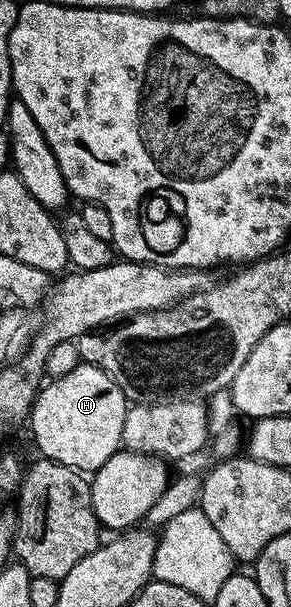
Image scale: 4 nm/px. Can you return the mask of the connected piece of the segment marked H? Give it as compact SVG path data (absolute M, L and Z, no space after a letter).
M81 363L71 373L49 379L37 392L29 413L33 439L40 454L59 465L73 467L82 473L98 471L116 451L122 450L121 434L127 410L124 393L103 373L103 369Z

